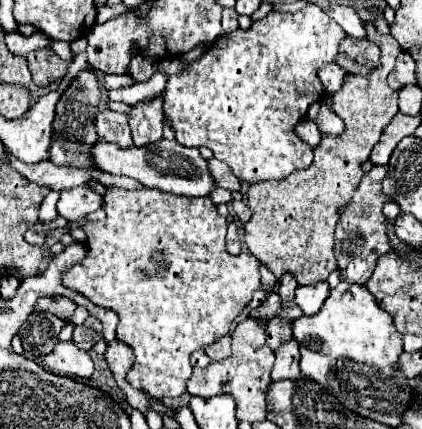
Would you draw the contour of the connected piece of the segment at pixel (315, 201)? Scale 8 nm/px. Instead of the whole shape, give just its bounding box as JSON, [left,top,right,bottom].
[244,22,402,284]

